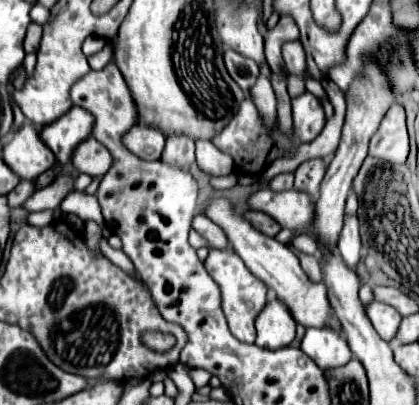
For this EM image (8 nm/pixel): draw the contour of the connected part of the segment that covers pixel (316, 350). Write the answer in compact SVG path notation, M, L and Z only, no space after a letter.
M308 327L302 339L302 351L318 367L340 367L352 357L346 339L332 327Z

